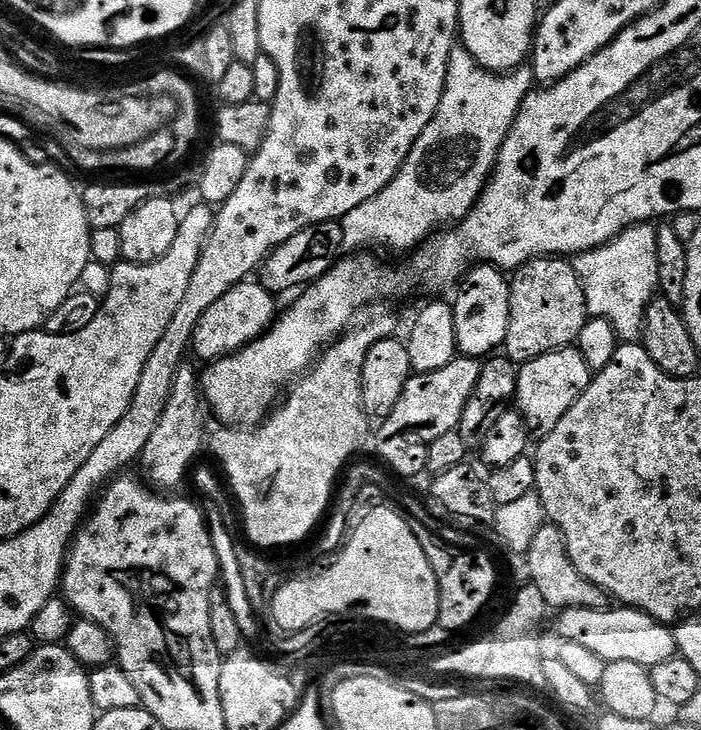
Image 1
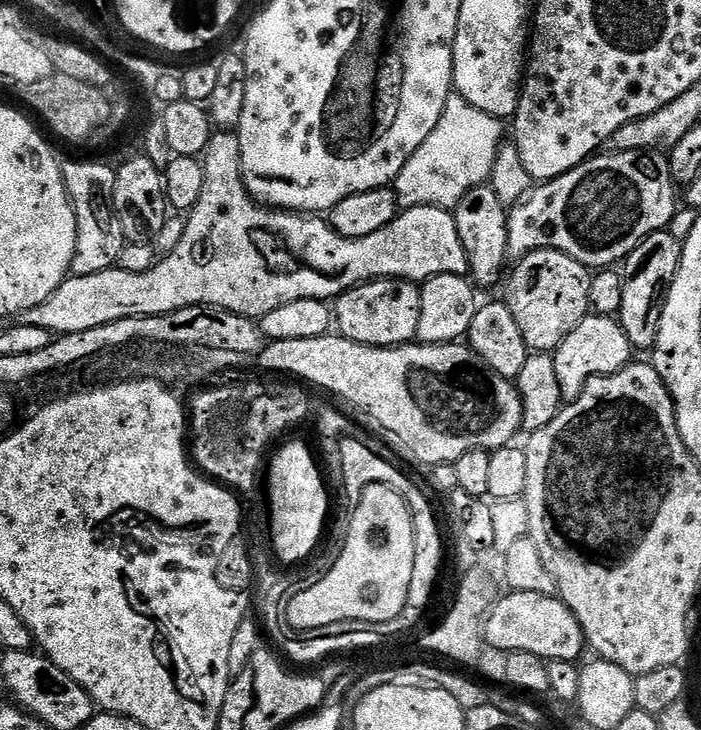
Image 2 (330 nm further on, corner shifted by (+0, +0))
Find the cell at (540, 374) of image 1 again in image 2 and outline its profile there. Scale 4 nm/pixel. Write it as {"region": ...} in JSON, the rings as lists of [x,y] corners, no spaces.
{"region":[[[585,316],[563,342],[557,346],[552,361],[558,376],[558,386],[564,402],[571,402],[580,396],[584,384],[595,376],[609,376],[618,369],[633,363],[634,349],[620,328],[619,319],[611,316]]]}

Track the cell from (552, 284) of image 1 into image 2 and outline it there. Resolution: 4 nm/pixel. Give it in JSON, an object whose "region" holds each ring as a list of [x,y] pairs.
{"region":[[[540,248],[536,252],[528,252],[525,256],[519,257],[515,264],[516,269],[508,280],[508,297],[506,297],[510,314],[514,316],[514,322],[518,324],[518,330],[526,340],[526,346],[533,353],[555,353],[557,346],[570,334],[570,330],[574,330],[574,326],[578,326],[578,322],[582,322],[585,316],[589,315],[588,299],[592,281],[589,269],[553,248]]]}

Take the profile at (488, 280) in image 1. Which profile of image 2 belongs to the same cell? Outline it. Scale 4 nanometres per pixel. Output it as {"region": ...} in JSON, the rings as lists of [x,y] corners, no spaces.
{"region":[[[481,186],[470,190],[456,203],[454,209],[456,233],[466,252],[471,279],[481,289],[499,282],[504,260],[509,259],[508,213],[509,209],[500,203],[498,195],[491,186]]]}

